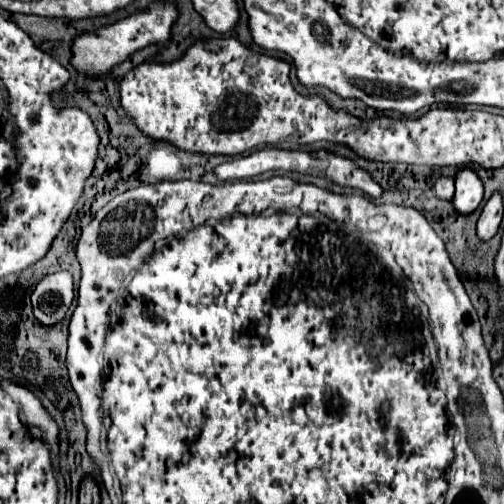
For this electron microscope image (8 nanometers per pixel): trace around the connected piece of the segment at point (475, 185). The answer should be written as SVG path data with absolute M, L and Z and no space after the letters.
M461 167L455 175L455 195L453 205L459 213L473 213L483 201L483 181L473 167Z

